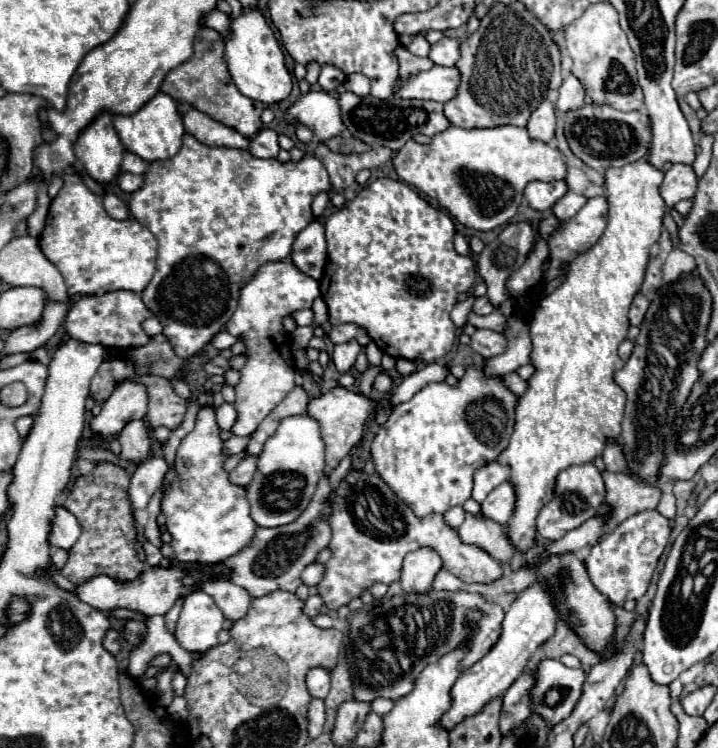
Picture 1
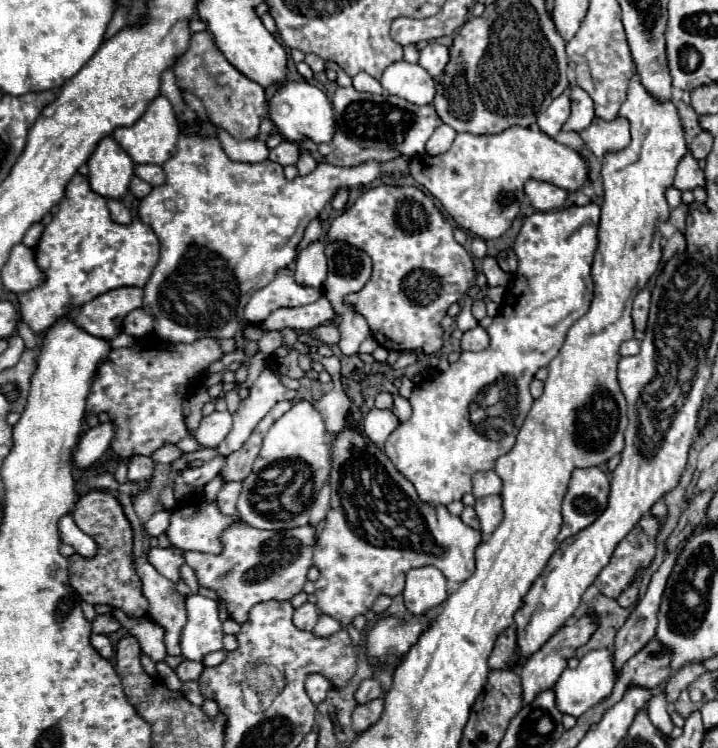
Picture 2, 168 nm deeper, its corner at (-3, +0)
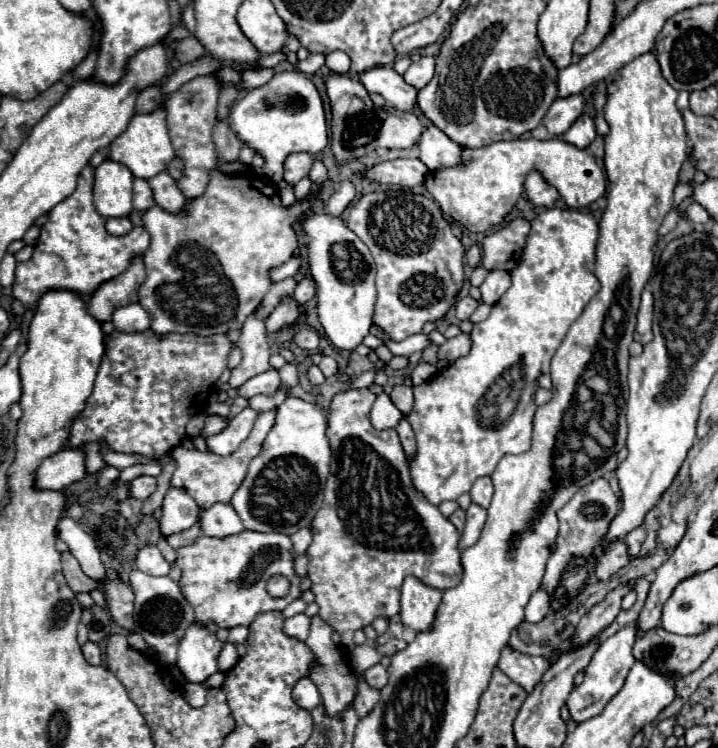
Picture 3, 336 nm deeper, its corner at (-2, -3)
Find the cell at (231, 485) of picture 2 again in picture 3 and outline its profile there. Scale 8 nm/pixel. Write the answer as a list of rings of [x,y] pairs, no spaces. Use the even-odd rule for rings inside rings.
[[[215,504],[201,514],[201,530],[211,538],[225,538],[243,532],[243,524],[231,504]]]

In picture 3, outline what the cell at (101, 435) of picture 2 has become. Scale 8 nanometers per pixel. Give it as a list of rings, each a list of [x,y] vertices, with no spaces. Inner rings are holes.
[[[63,448],[45,458],[35,472],[37,490],[63,490],[69,484],[85,478],[85,454],[79,448]]]

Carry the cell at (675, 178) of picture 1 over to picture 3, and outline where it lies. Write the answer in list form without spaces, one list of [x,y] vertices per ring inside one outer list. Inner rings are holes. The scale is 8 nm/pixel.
[[[671,210],[671,212],[665,216],[665,220],[663,220],[661,228],[659,228],[659,236],[665,236],[667,232],[671,232],[671,230],[675,228],[677,220],[679,220],[679,214],[677,214],[677,210]]]

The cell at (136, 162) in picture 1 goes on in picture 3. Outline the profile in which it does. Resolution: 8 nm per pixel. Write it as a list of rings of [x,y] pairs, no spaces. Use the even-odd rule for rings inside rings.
[[[161,172],[161,174],[153,176],[149,180],[149,184],[153,188],[157,206],[161,206],[165,212],[177,214],[177,216],[185,212],[185,198],[181,196],[179,188],[175,186],[175,180],[167,172]]]

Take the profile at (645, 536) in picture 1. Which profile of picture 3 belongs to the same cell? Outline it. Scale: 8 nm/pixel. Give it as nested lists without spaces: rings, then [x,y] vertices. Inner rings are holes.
[[[611,542],[611,546],[605,546],[603,554],[597,558],[595,576],[599,580],[609,580],[617,570],[621,570],[627,564],[629,564],[629,558],[627,558],[625,546],[621,542]]]

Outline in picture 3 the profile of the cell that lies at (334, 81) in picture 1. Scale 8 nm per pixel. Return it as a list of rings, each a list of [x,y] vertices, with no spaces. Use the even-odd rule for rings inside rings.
[[[335,50],[327,56],[327,66],[337,74],[347,74],[349,72],[349,56],[341,50]]]

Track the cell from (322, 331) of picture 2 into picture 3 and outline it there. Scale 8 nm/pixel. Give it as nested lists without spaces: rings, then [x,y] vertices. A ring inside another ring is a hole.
[[[301,328],[295,332],[293,336],[293,342],[299,346],[299,348],[305,348],[309,352],[315,352],[319,348],[319,336],[311,330],[311,328]]]

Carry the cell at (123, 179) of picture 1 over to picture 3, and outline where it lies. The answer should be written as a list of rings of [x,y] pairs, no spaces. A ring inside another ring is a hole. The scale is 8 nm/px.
[[[135,178],[135,186],[133,186],[133,208],[139,212],[145,212],[149,208],[155,206],[155,198],[153,198],[153,190],[149,186],[147,180]]]

